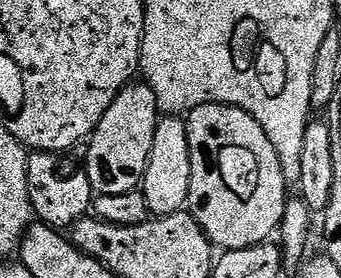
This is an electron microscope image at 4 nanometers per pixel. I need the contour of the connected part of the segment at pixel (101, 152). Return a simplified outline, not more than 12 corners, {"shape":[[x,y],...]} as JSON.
{"shape":[[130,82],[88,137],[94,193],[138,191],[159,119]]}

